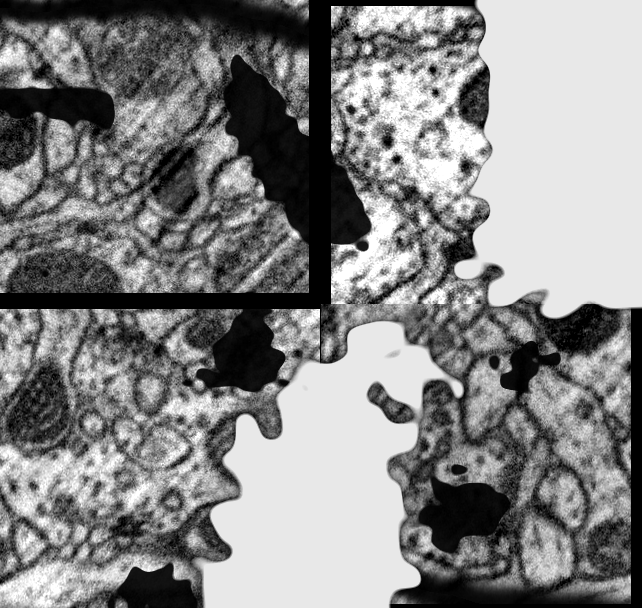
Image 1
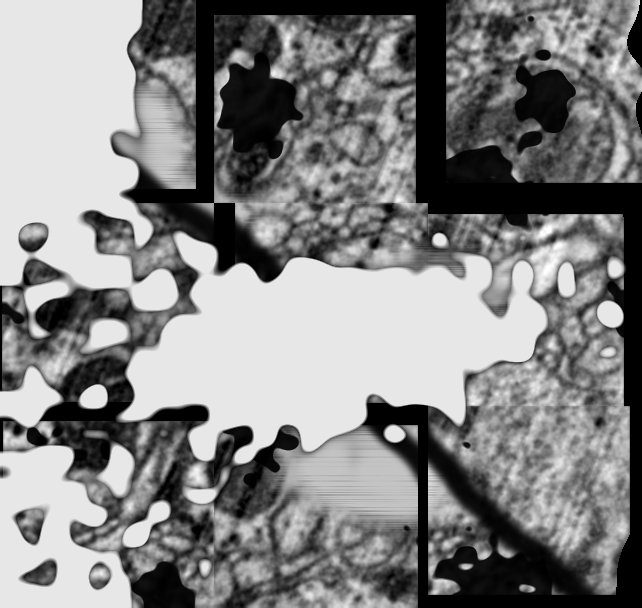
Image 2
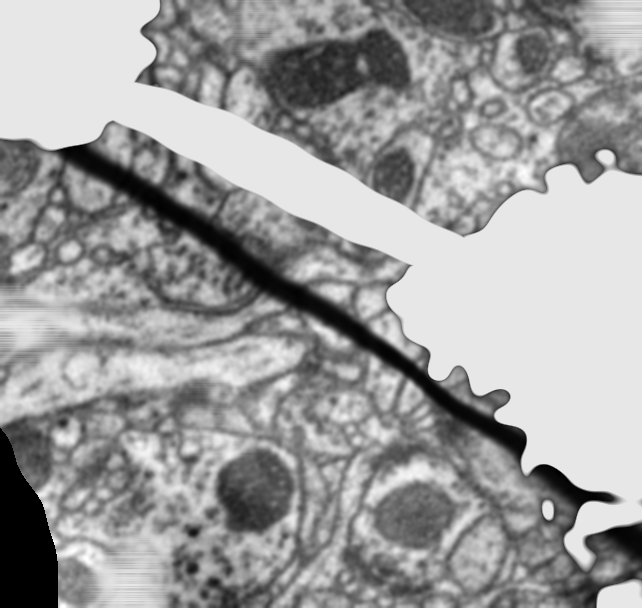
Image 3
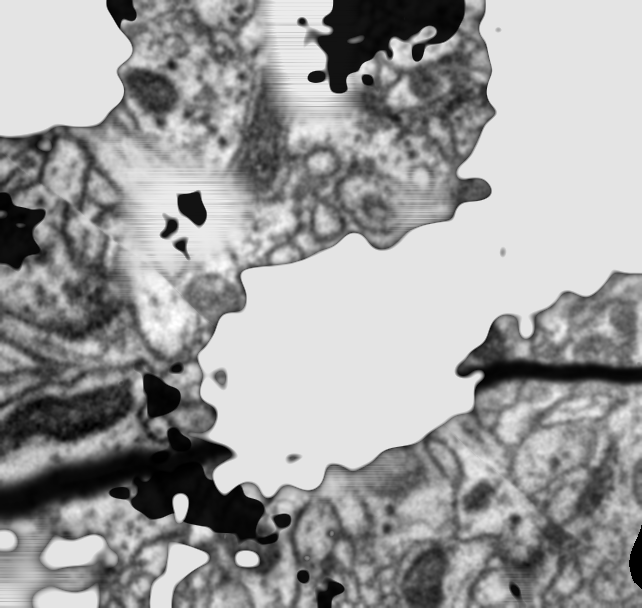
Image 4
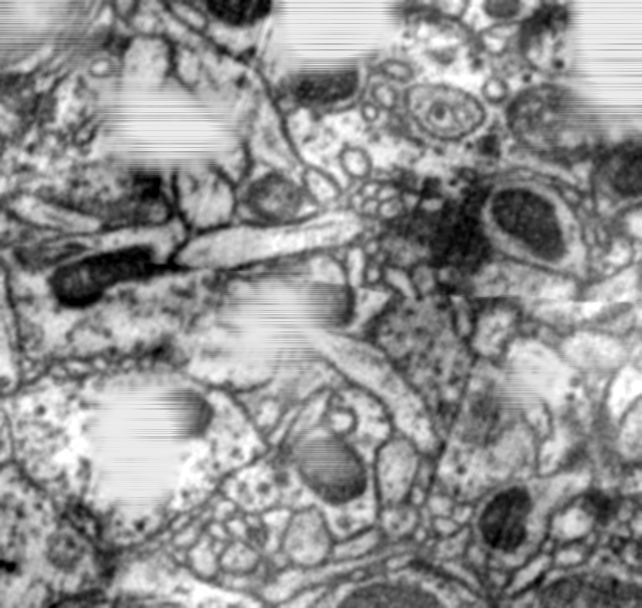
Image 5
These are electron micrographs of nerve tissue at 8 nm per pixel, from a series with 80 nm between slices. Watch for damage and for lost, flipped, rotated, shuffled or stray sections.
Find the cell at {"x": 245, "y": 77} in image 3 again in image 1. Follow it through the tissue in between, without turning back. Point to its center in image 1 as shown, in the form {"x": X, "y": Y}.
{"x": 492, "y": 383}

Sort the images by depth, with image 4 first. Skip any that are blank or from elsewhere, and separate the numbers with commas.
4, 5, 1, 2, 3

